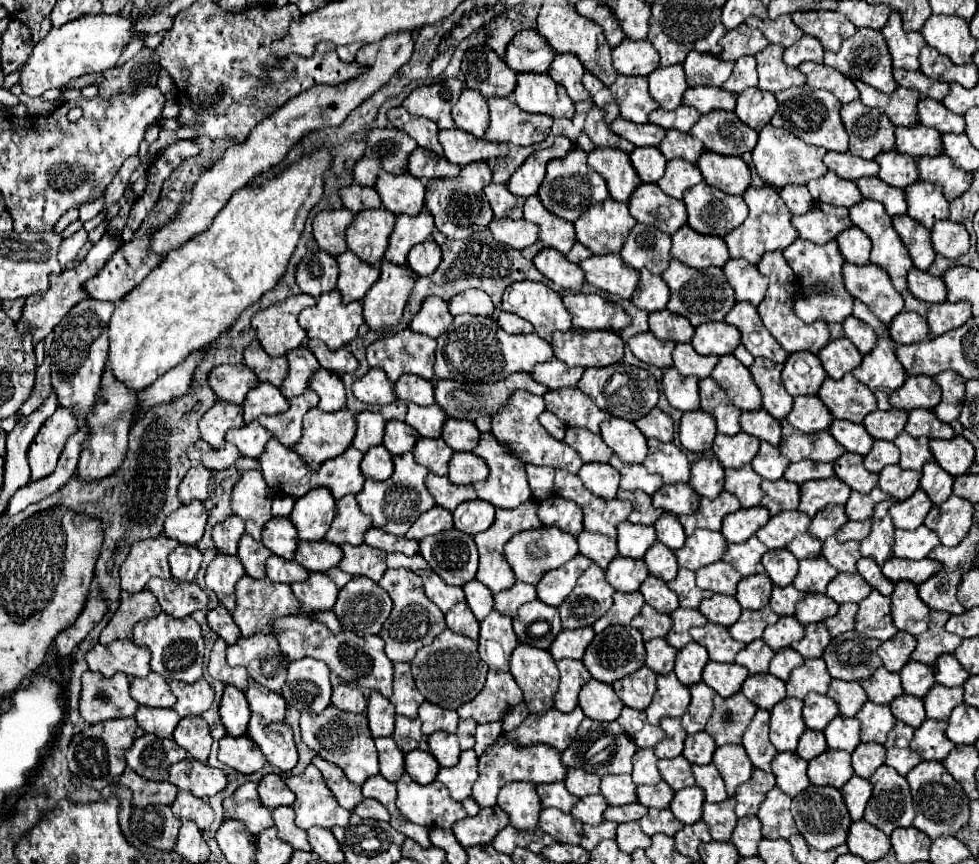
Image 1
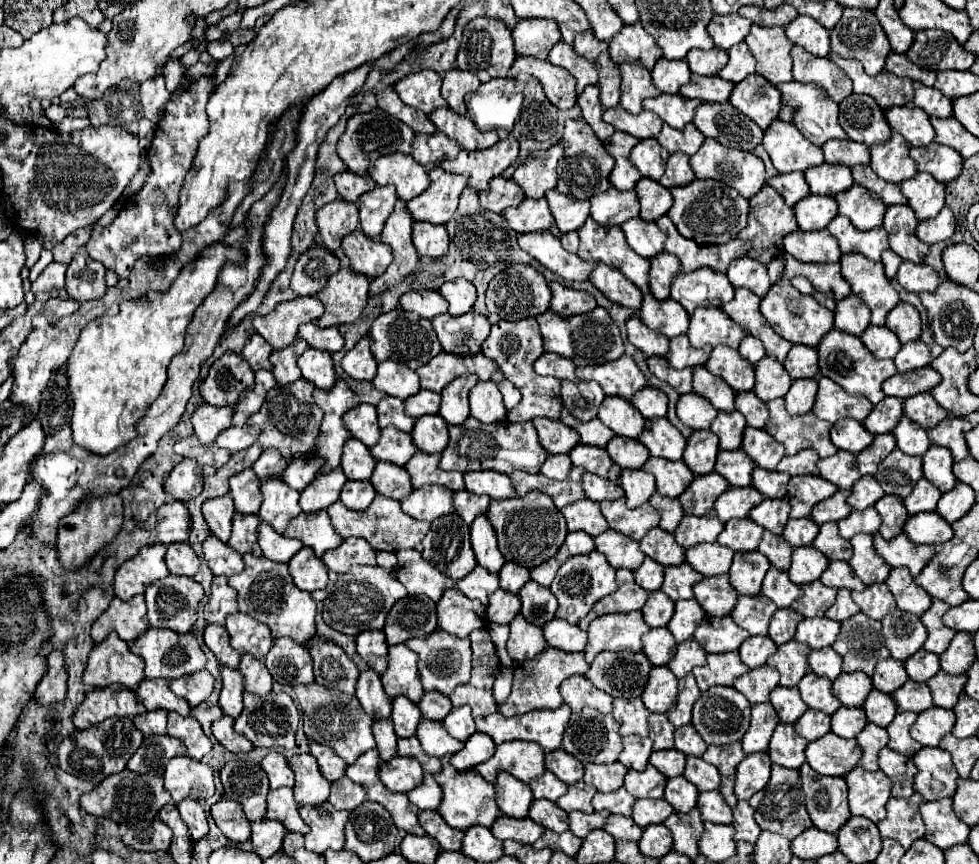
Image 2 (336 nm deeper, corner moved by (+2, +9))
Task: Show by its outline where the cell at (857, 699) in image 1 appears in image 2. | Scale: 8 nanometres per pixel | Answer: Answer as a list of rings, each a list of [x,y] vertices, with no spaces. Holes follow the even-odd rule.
[[[842,672],[832,684],[834,696],[844,706],[862,706],[870,690],[872,690],[872,680],[864,672],[850,672],[850,674]]]

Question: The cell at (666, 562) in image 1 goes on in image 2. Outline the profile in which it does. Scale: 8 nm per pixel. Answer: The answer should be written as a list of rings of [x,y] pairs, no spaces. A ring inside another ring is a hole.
[[[652,528],[646,532],[646,536],[640,540],[640,548],[662,566],[680,566],[686,554],[686,550],[676,544],[674,536],[662,528]]]

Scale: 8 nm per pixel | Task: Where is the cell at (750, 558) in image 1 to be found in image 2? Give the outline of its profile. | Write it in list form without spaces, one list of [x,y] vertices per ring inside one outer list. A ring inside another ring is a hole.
[[[750,518],[730,520],[724,524],[724,530],[718,536],[718,544],[734,552],[752,552],[758,548],[764,528],[758,528]]]

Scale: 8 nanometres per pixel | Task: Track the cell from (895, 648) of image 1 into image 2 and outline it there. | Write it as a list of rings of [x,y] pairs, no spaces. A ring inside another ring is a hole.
[[[894,610],[892,614],[888,614],[882,620],[882,626],[886,648],[890,650],[892,658],[900,662],[916,654],[928,636],[920,618],[904,610]]]

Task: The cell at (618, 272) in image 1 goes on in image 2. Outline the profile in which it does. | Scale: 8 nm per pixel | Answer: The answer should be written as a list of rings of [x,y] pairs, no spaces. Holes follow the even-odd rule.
[[[596,262],[594,272],[590,274],[590,282],[612,302],[628,306],[638,310],[642,306],[642,292],[640,288],[636,288],[622,272],[618,272],[616,268],[610,268],[604,262]]]

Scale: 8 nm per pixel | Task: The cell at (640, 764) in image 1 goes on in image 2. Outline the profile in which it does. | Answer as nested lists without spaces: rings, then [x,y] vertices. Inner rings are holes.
[[[626,736],[624,738],[624,750],[618,758],[626,768],[632,770],[646,770],[648,758],[652,752],[652,740],[642,738],[642,736]]]

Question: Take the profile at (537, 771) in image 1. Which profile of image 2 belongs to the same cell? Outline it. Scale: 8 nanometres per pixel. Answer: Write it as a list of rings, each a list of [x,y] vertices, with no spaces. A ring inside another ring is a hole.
[[[510,740],[510,742],[498,744],[494,756],[478,764],[474,772],[478,772],[490,784],[494,784],[498,772],[510,772],[518,780],[530,782],[534,778],[540,778],[546,772],[544,752],[534,742]]]

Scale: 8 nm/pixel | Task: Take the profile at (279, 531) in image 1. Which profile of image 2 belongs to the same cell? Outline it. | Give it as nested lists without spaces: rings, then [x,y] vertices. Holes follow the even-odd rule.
[[[276,478],[264,480],[260,484],[260,492],[264,496],[258,512],[260,520],[270,522],[270,526],[278,534],[284,534],[288,522],[300,514],[300,506],[298,506],[300,492],[290,488],[284,480],[276,480]]]

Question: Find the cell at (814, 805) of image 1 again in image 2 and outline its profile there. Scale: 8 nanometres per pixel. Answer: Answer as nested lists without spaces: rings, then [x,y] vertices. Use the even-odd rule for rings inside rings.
[[[808,764],[800,768],[800,782],[806,794],[806,810],[818,830],[836,834],[852,816],[848,810],[848,788],[844,778],[822,776]]]

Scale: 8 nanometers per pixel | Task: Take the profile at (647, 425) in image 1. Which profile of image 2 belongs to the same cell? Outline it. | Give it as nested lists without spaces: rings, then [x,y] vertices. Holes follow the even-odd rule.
[[[646,386],[640,392],[636,392],[636,396],[630,400],[634,408],[640,410],[640,414],[644,418],[656,418],[656,416],[666,416],[666,408],[668,408],[668,398],[662,390]]]

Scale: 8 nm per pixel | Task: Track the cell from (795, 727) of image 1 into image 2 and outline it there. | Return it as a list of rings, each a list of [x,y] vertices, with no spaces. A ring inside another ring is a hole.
[[[776,686],[772,690],[770,704],[778,712],[782,724],[794,724],[808,710],[800,698],[798,688],[786,688],[786,686]]]

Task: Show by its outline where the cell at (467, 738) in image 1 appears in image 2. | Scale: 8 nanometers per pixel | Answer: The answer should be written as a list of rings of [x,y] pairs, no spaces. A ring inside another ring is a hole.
[[[460,706],[460,708],[454,708],[446,718],[444,718],[444,726],[448,730],[450,736],[466,742],[474,732],[474,718],[472,718],[472,712],[470,708],[466,706]]]

